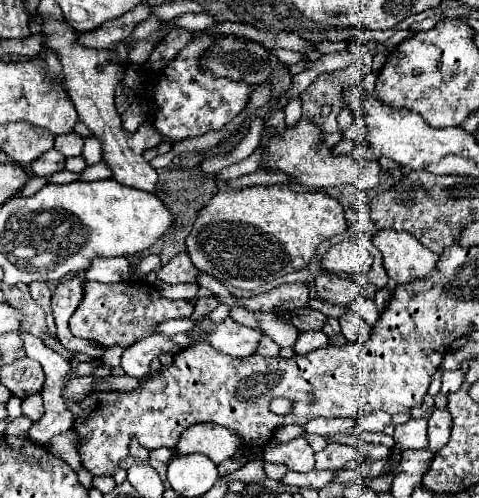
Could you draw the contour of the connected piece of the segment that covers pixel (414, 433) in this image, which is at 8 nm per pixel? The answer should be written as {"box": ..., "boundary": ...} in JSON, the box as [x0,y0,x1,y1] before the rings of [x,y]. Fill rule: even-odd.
{"box":[385,418,429,474],"boundary":[[[419,418],[419,420],[409,420],[405,424],[395,424],[395,432],[393,432],[393,448],[391,448],[391,454],[389,454],[389,462],[385,466],[385,474],[391,472],[391,464],[393,464],[393,458],[395,454],[411,448],[411,450],[419,450],[419,448],[427,448],[429,446],[429,438],[427,438],[427,422],[425,418]]]}

